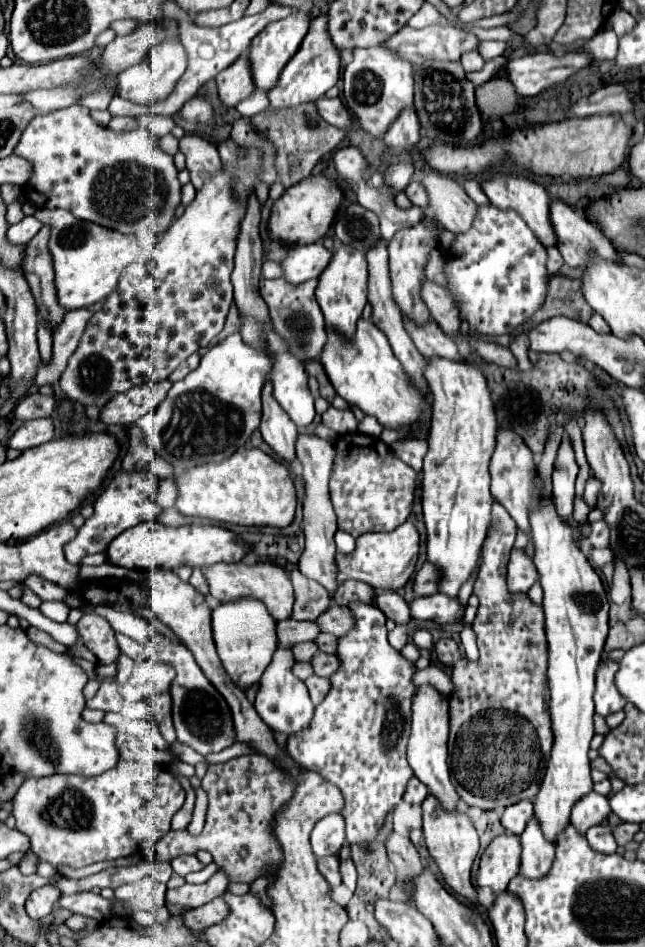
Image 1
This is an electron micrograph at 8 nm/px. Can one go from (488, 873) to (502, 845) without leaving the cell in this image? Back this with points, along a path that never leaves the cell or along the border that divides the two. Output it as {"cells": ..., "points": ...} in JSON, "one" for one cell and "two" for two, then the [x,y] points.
{"cells":"one","points":[[488,865]]}

